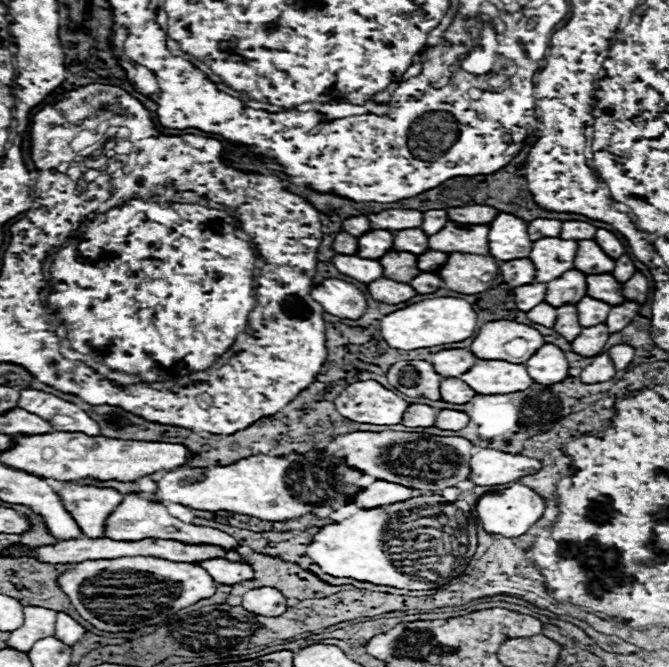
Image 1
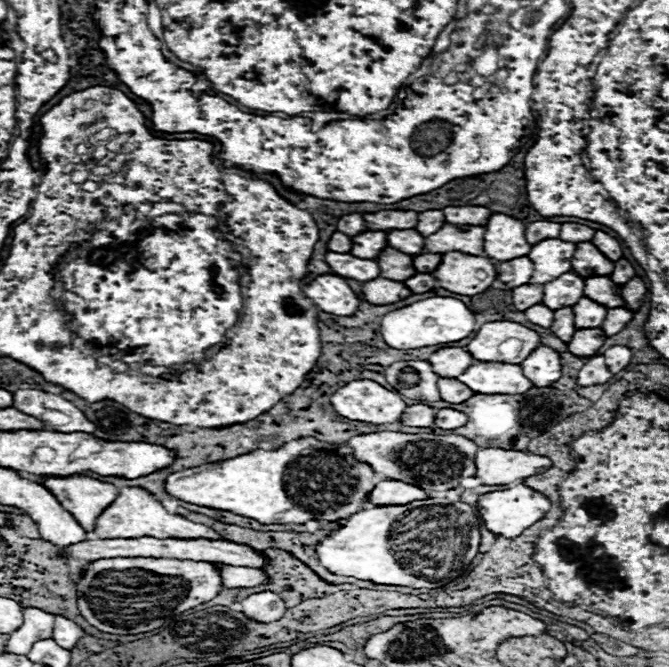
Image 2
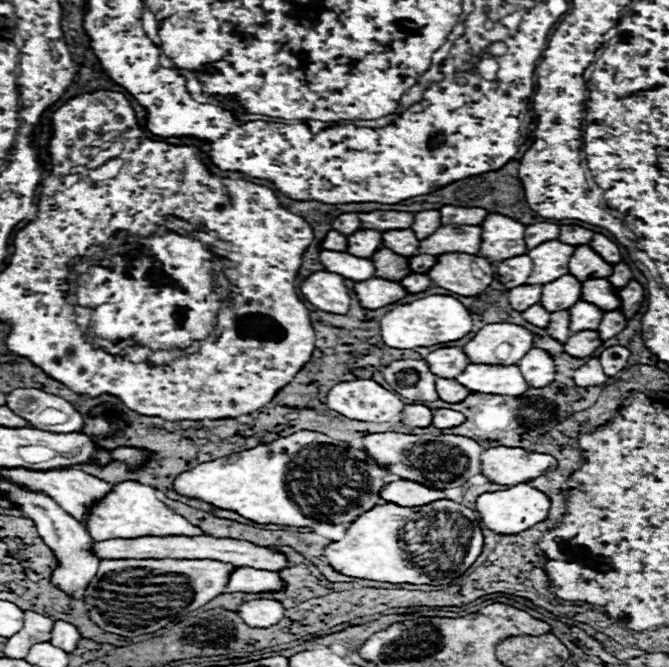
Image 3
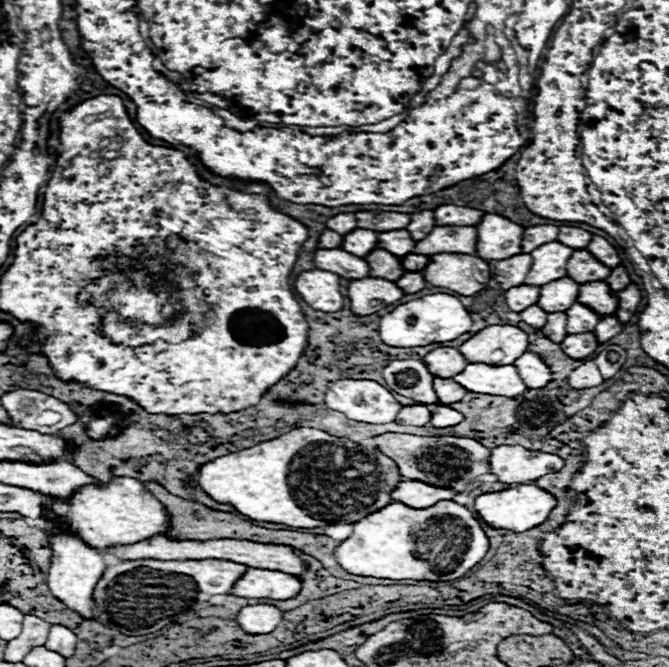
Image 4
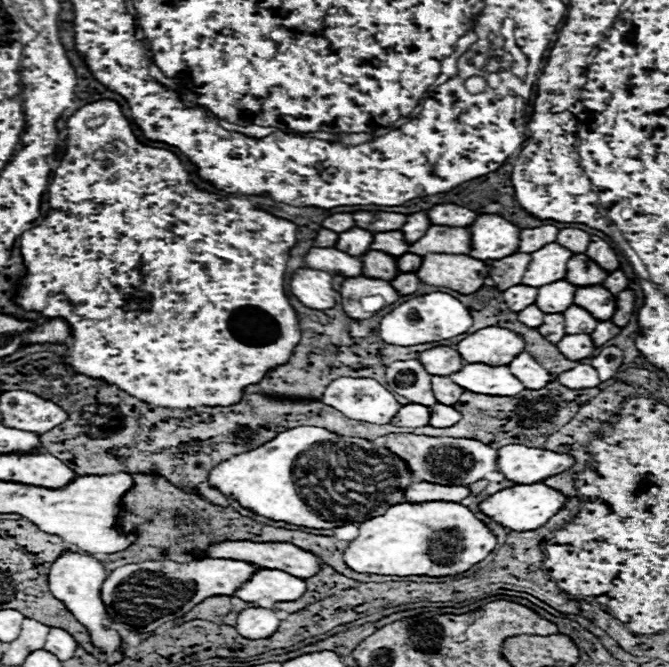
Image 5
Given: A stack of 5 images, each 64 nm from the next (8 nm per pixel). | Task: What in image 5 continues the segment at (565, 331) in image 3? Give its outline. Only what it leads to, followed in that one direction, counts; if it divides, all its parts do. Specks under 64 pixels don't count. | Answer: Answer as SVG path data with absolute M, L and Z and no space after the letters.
M544 316L544 324L538 328L538 332L546 340L558 344L562 340L562 336L566 336L566 332L564 332L564 316Z

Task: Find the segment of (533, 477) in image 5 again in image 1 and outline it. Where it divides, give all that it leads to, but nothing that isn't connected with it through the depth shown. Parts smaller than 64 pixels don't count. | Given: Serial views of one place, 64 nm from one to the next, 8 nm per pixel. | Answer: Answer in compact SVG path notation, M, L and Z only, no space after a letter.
M476 448L476 452L470 456L470 468L472 472L468 480L472 480L476 486L496 486L518 480L524 474L534 474L538 468L542 468L542 464L520 454Z

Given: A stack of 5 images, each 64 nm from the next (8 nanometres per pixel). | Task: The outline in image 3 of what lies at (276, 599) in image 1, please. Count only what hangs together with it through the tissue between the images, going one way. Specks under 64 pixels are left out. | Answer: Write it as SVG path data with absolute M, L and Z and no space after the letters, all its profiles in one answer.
M258 598L258 600L248 600L240 606L238 614L248 626L258 626L258 628L268 628L272 624L278 624L284 616L284 606L278 600L268 600L268 598Z

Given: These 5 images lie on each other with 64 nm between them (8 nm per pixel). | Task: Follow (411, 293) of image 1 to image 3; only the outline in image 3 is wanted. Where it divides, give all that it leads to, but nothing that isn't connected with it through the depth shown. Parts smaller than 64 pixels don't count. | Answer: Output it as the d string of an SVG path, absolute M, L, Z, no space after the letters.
M370 278L370 280L358 282L354 286L354 292L358 294L360 304L368 310L376 310L376 308L388 306L392 302L398 302L400 298L404 298L408 294L400 282L396 282L396 284L388 284L388 282L390 280L384 280L384 278Z

